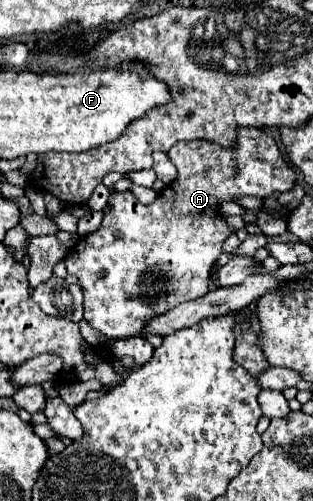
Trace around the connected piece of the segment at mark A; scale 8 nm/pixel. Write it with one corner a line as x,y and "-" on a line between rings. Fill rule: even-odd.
244,129
238,137
238,149
218,149
208,141
178,143
168,151
170,161
178,167
178,177
166,185
154,203
140,203
130,191
114,191
110,195
110,211
98,231
92,231
76,241
66,255
70,275
76,275
84,289
84,319
108,339
138,337
148,321
168,313
182,301
194,301
210,291
210,273
216,259
222,255
222,243
234,229
226,223
220,207
238,197
272,197
274,193
288,193
296,183
296,171
288,167
276,141
262,129

